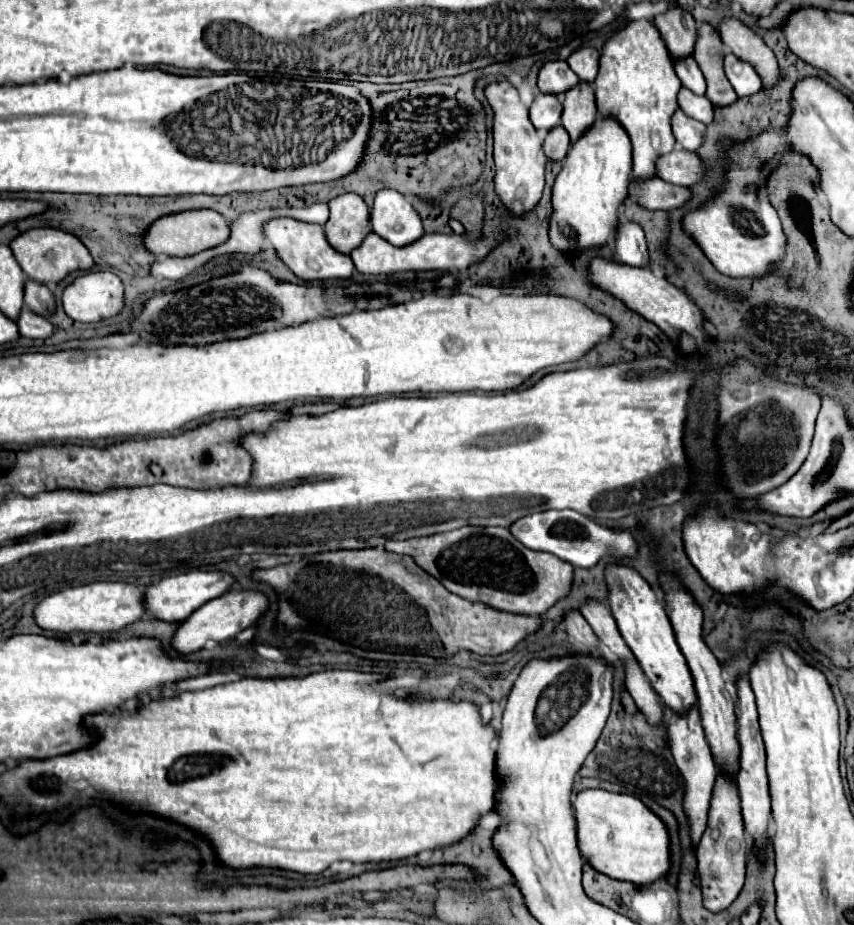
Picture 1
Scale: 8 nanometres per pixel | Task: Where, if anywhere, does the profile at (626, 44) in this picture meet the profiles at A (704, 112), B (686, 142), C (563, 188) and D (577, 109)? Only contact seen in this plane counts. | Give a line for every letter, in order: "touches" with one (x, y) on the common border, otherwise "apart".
A: touches (676, 97)
B: touches (671, 127)
C: touches (626, 134)
D: touches (595, 99)

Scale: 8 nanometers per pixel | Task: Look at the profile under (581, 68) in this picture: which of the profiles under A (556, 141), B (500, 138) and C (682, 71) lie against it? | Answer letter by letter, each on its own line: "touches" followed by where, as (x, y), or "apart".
A: apart
B: apart
C: apart

